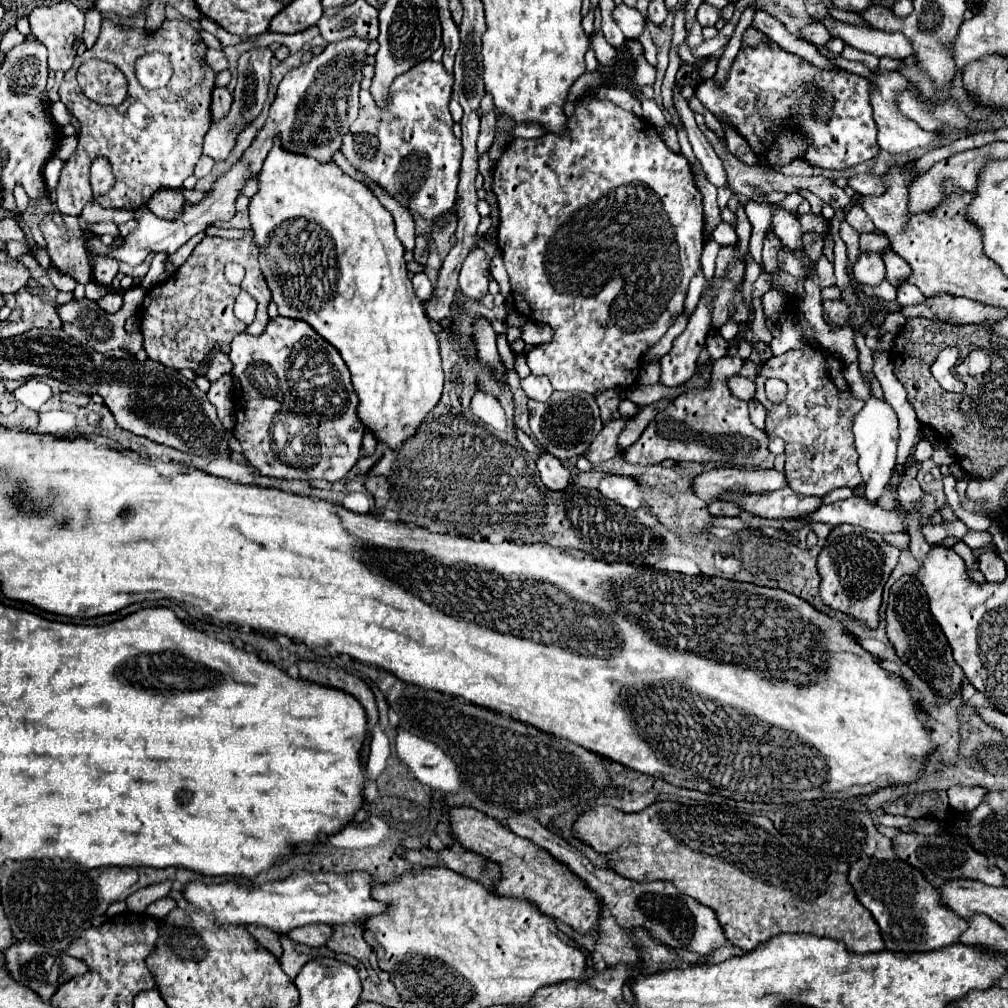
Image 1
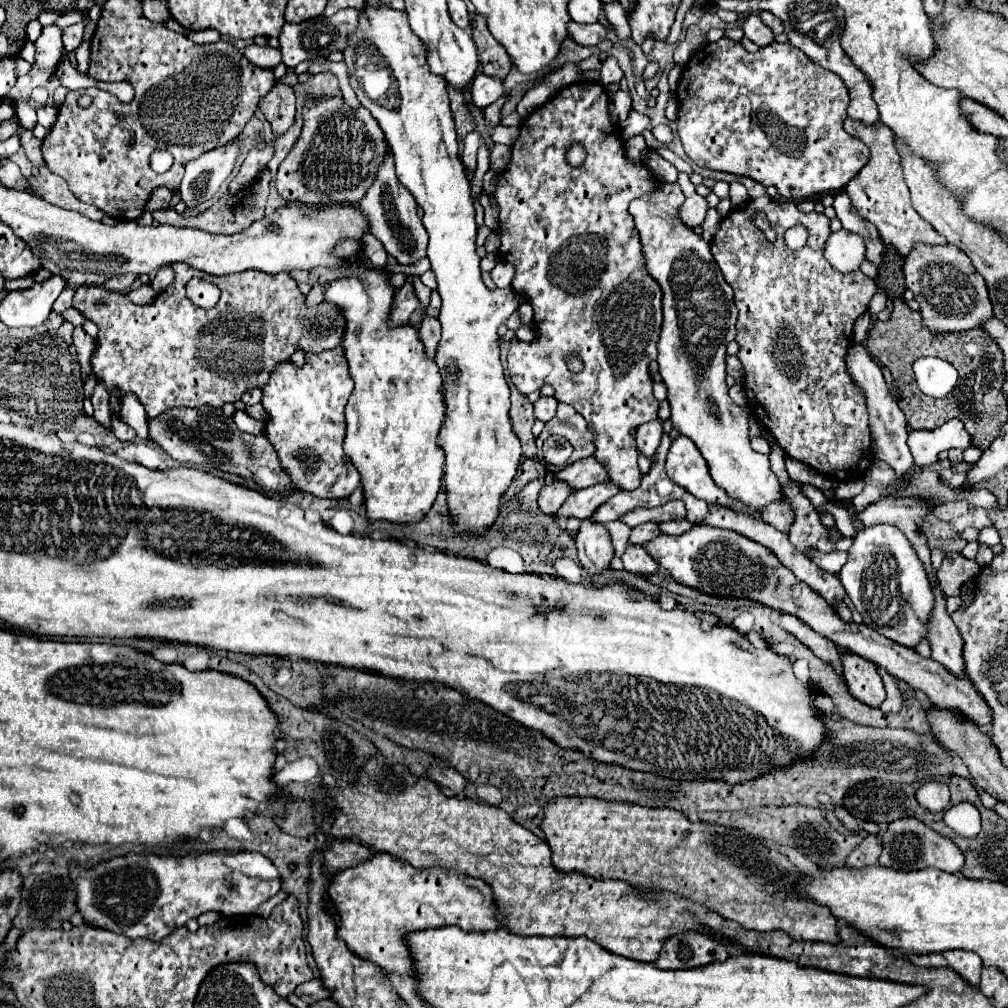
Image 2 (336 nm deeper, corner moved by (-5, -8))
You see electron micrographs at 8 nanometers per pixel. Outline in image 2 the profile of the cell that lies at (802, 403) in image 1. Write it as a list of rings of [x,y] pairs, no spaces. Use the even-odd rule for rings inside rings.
[[[768,196],[752,198],[746,206],[732,208],[720,222],[720,230],[712,240],[712,256],[718,262],[726,282],[734,288],[734,300],[740,310],[736,342],[740,344],[738,358],[746,372],[744,392],[748,398],[748,408],[762,422],[762,426],[776,436],[778,444],[790,458],[800,460],[834,480],[850,480],[862,478],[872,464],[872,446],[866,398],[862,396],[862,388],[858,388],[850,378],[844,356],[852,342],[854,320],[868,310],[868,302],[878,288],[874,280],[860,270],[840,274],[826,262],[822,252],[824,242],[830,236],[828,222],[830,220],[824,214],[798,212],[796,204],[790,200],[772,200]],[[756,210],[766,212],[772,230],[776,232],[774,244],[768,242],[764,232],[752,224],[752,214]],[[794,224],[808,226],[810,232],[806,246],[800,250],[790,250],[784,244],[784,232]],[[786,368],[796,368],[796,374],[788,374]]]

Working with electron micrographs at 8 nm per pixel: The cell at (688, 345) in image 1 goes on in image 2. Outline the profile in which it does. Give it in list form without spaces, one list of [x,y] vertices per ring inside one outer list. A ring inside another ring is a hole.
[[[652,420],[652,422],[638,426],[638,430],[636,430],[638,452],[644,454],[646,458],[652,458],[660,444],[660,436],[662,436],[662,420]]]

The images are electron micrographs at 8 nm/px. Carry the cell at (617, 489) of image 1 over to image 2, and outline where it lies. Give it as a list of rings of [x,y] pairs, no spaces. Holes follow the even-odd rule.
[[[628,544],[626,552],[622,556],[622,562],[624,562],[624,568],[628,572],[638,574],[638,576],[644,576],[644,578],[652,578],[660,570],[660,566],[646,554],[646,550],[642,546]]]

